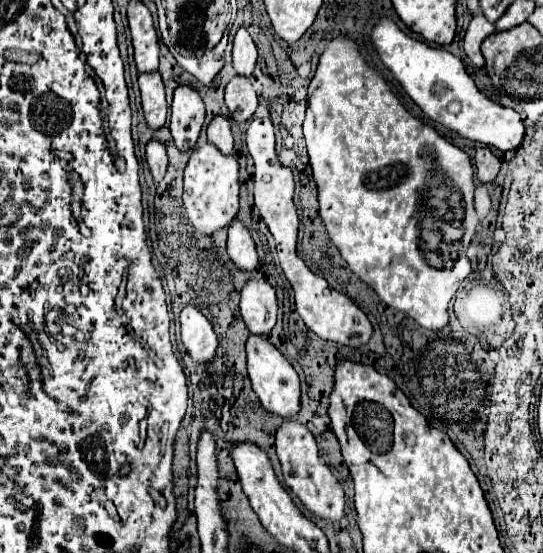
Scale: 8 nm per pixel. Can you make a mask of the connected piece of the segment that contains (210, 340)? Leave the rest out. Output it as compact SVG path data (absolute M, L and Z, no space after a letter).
M192 305L184 307L180 313L182 323L182 343L192 361L200 365L208 365L216 357L218 339L210 325L210 321Z

